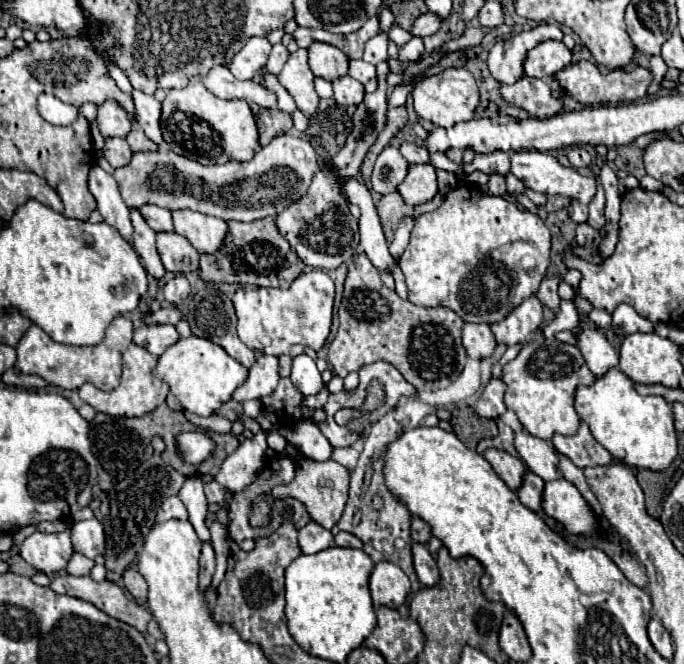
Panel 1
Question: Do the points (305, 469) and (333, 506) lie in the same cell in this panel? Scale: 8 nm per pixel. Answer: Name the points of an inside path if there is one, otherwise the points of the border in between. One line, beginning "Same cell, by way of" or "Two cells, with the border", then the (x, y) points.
Same cell, by way of (324, 508)

